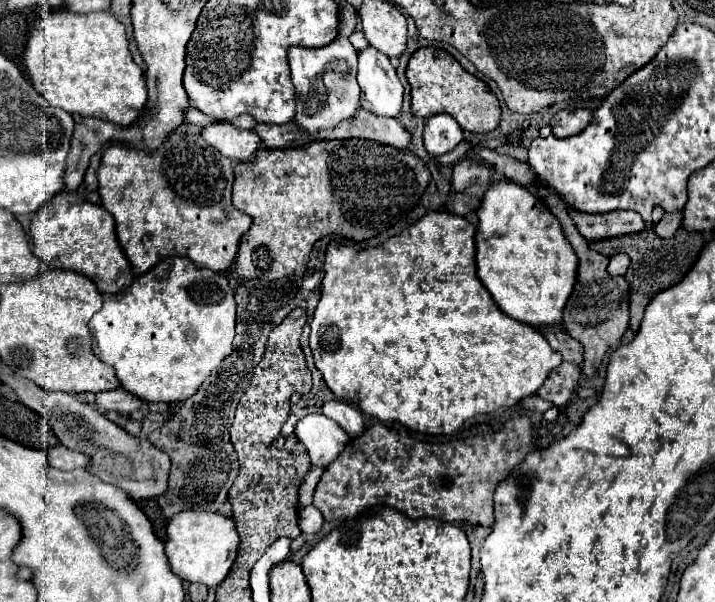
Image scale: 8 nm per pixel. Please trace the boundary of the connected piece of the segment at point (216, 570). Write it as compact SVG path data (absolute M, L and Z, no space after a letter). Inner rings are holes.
M184 510L172 516L166 536L166 556L172 570L186 582L200 582L206 586L218 586L230 572L236 550L238 550L238 530L232 516L206 510Z

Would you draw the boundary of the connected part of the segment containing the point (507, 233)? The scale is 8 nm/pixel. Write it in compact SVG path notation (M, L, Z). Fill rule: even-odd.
M508 180L488 188L476 214L478 278L486 284L500 310L534 328L560 324L564 306L576 284L578 256L564 238L556 216L530 190Z

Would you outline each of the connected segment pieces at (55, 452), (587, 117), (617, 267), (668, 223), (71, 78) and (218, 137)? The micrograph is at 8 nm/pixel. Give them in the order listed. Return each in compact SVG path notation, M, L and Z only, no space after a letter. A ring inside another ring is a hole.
M56 446L52 450L48 450L48 458L50 458L50 464L60 468L60 470L74 470L74 468L86 468L88 466L88 456L82 454L82 452L74 452L74 450L68 450L64 446Z
M578 108L578 110L560 110L554 114L550 126L554 136L572 136L576 132L582 132L582 128L592 120L590 108Z
M616 254L610 258L608 272L610 272L610 276L624 276L628 266L630 266L630 258L626 254Z
M682 212L664 214L662 220L654 226L654 232L656 232L658 236L668 238L668 236L674 236L674 232L680 228L680 224L682 224Z
M48 12L32 30L24 52L32 85L52 106L78 116L98 116L130 126L144 110L148 92L142 68L132 60L124 24L110 12Z
M218 122L202 128L202 138L216 146L222 156L246 164L252 164L252 160L256 160L256 152L262 148L260 136L256 136L252 130L234 128L228 122Z

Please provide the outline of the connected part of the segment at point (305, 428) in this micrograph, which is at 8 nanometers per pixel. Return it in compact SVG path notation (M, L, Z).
M320 412L302 416L294 424L294 436L306 446L312 466L320 468L326 468L326 464L330 464L350 440L340 424Z

